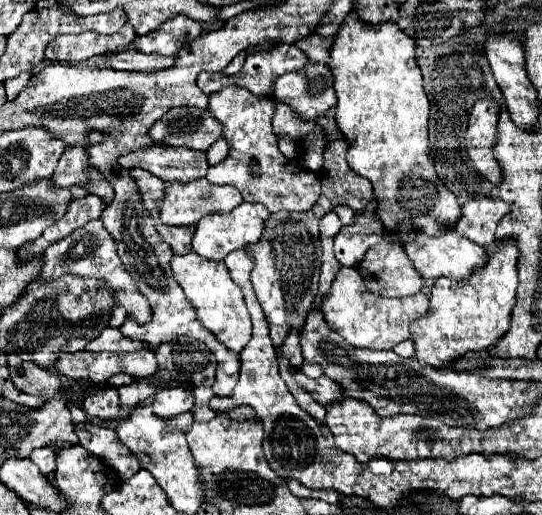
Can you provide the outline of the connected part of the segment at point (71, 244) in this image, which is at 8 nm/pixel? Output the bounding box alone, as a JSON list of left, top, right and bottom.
[35,219,151,327]

